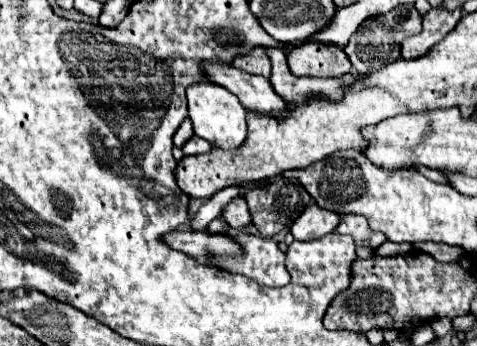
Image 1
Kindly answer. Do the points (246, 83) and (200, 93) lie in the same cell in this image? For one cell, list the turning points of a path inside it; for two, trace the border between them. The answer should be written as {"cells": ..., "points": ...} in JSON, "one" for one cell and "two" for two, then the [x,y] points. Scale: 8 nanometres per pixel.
{"cells":"two","points":[[209,81],[219,84],[219,86],[223,86],[223,88],[232,92],[248,111]]}

